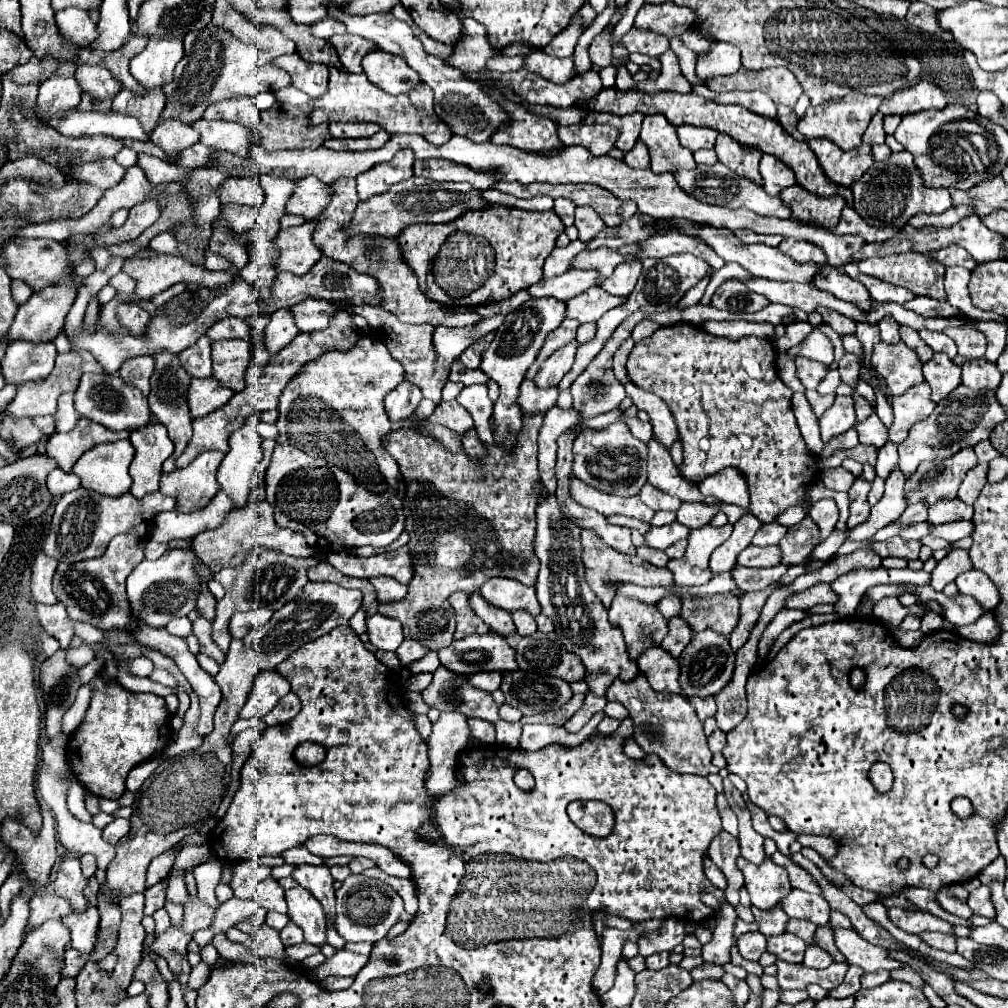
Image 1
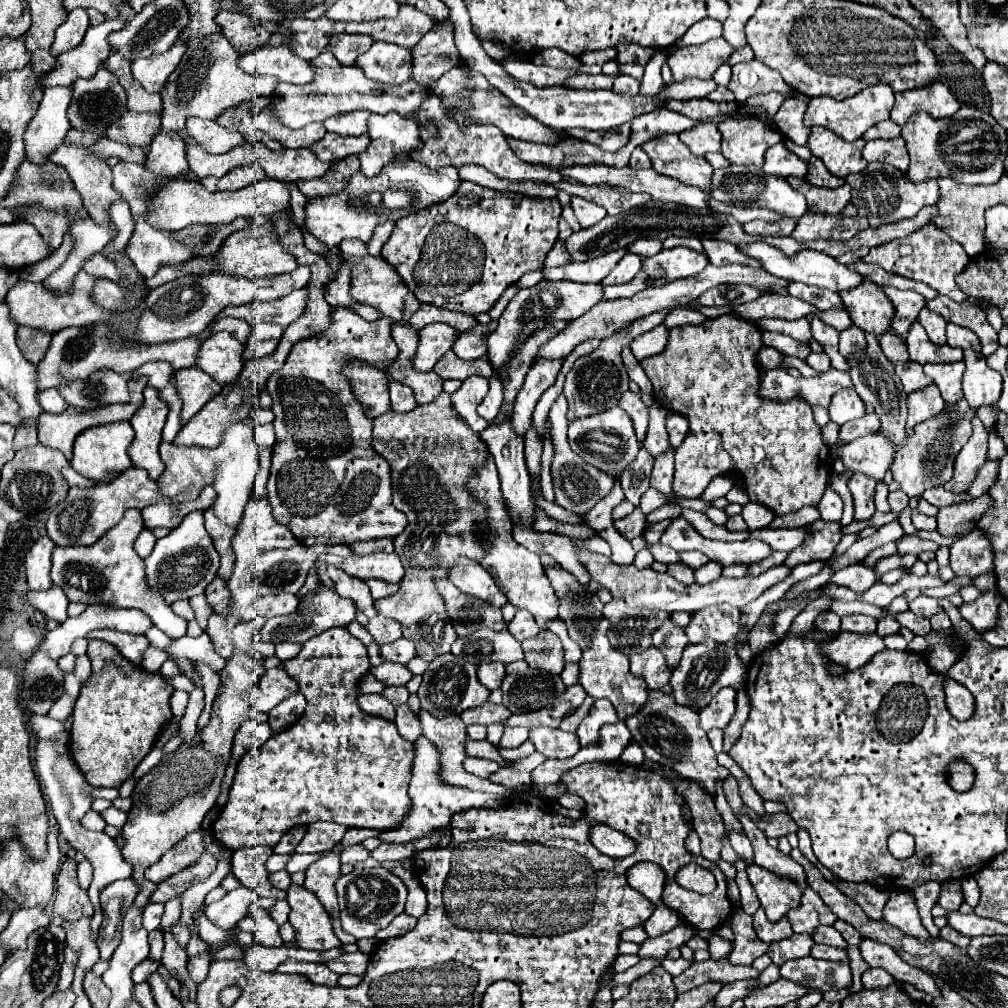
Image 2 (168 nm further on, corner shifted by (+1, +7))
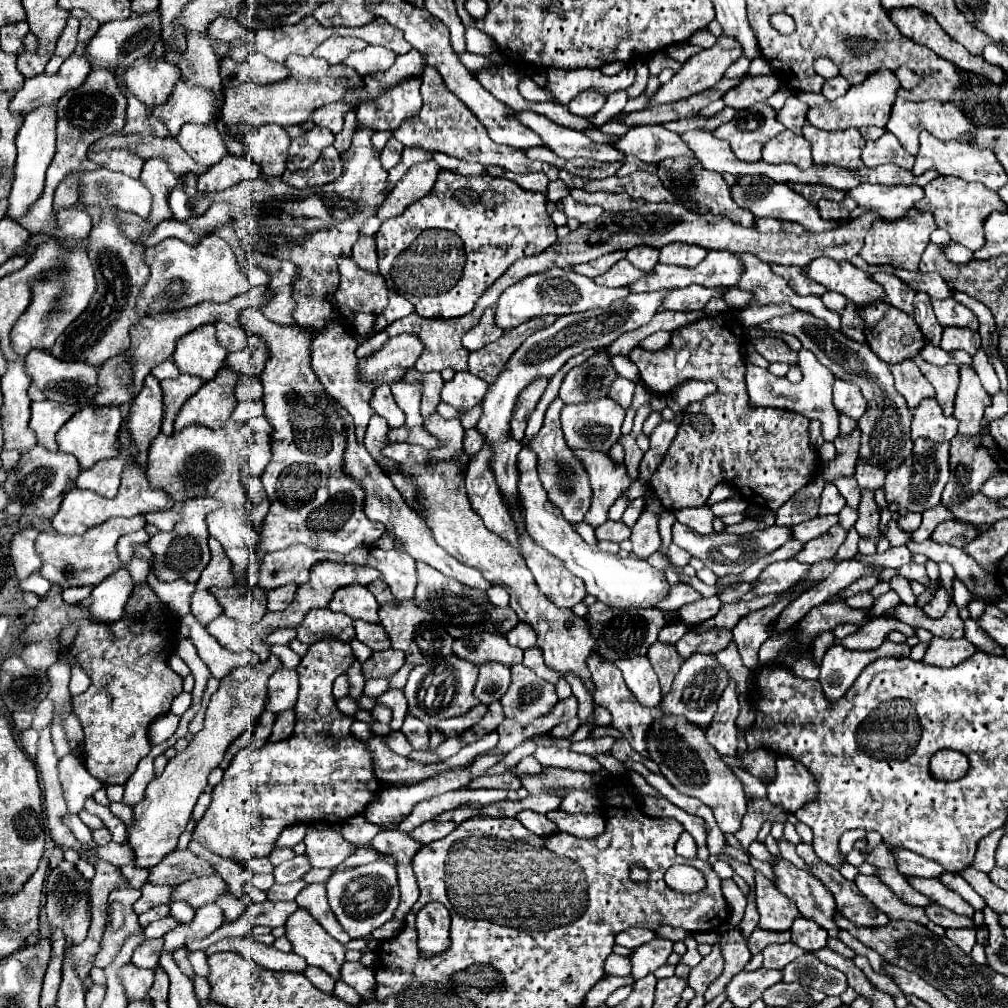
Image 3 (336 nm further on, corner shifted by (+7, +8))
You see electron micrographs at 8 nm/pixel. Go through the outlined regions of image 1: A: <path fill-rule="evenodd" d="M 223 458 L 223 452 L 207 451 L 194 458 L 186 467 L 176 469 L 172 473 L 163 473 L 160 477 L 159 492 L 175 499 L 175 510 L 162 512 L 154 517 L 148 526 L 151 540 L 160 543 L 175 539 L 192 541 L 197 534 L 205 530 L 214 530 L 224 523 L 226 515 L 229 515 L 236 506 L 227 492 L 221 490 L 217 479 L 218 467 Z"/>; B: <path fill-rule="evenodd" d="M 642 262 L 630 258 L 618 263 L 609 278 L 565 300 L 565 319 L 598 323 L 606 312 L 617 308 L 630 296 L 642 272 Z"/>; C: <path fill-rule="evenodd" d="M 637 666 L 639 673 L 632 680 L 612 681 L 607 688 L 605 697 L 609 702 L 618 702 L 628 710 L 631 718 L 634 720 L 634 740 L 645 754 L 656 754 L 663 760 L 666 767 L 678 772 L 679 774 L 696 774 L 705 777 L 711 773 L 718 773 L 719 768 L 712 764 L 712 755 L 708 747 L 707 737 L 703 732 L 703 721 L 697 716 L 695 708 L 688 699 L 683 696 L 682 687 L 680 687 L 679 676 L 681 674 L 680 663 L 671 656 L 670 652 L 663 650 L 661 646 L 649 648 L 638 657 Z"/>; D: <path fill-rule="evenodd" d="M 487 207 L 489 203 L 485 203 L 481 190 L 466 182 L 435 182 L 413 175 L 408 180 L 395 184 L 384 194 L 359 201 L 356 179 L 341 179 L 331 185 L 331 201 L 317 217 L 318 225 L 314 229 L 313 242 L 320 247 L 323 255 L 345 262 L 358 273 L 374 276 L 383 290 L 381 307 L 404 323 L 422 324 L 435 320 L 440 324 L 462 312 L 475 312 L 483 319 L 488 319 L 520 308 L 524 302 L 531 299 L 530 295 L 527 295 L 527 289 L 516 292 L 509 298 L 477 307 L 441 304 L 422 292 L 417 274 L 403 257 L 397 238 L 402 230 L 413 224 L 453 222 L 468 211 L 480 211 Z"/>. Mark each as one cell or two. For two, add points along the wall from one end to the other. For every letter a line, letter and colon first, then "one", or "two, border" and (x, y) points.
A: two, border (220, 490), (204, 507), (188, 512), (175, 509)
B: two, border (600, 285), (607, 293), (624, 297)
C: two, border (639, 671), (645, 676), (647, 682), (654, 690), (682, 693)
D: two, border (358, 200), (352, 218), (344, 226), (347, 232), (396, 237)

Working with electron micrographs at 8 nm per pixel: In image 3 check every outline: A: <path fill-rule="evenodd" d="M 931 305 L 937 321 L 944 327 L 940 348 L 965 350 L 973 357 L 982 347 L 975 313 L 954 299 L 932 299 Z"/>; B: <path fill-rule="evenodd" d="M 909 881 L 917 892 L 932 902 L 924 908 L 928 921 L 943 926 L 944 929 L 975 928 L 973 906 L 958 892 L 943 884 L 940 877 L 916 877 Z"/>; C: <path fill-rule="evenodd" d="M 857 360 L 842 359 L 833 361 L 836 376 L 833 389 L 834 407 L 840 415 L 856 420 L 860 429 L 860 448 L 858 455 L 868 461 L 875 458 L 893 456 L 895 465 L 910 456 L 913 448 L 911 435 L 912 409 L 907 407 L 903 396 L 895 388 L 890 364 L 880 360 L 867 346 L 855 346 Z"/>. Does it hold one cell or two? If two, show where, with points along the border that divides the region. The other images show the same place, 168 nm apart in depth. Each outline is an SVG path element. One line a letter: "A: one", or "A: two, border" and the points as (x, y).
A: two, border (944, 327), (965, 327), (977, 331)
B: two, border (932, 903), (934, 902), (971, 918)
C: two, border (836, 379), (851, 381), (862, 393), (866, 401), (866, 407), (858, 421)

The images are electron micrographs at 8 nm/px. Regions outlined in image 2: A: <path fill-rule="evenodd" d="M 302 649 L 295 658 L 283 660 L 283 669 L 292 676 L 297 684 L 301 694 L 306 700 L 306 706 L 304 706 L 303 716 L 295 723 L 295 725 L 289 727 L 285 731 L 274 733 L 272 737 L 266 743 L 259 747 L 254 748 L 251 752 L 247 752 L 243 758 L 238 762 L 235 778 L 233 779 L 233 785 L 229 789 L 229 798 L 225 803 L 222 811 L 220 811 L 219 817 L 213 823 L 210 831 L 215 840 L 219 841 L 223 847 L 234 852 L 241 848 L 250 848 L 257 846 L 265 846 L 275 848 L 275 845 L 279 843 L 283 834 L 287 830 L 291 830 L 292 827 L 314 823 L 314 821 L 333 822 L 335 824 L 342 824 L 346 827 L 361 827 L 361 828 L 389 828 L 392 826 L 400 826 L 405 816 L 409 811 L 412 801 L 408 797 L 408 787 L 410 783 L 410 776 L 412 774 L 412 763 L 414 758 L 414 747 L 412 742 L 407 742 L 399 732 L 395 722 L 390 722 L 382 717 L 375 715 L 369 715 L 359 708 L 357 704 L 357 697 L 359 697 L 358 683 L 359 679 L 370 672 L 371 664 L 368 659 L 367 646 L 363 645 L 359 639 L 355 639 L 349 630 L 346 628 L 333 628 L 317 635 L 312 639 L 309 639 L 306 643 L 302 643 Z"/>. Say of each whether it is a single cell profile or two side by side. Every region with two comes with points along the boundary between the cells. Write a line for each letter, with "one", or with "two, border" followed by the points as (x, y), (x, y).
A: one

